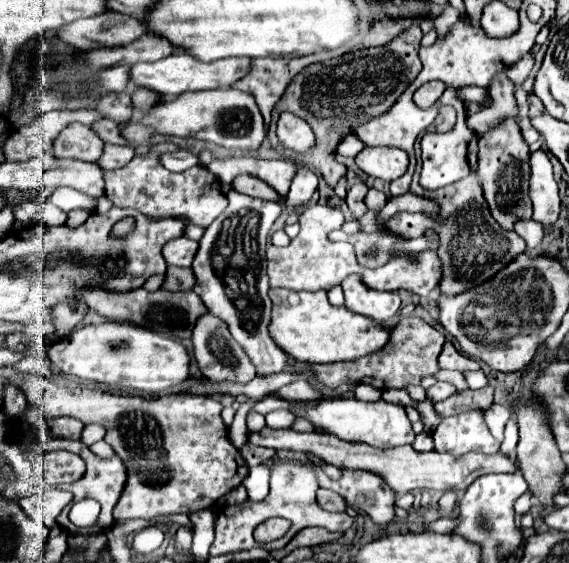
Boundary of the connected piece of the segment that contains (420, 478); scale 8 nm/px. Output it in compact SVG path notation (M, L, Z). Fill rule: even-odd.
M262 428L260 432L250 434L250 442L256 446L266 446L274 450L294 450L294 452L304 452L304 454L314 454L326 464L332 464L336 468L360 468L368 472L376 472L388 488L400 496L410 490L456 490L462 494L478 476L490 474L490 472L514 472L516 466L512 458L496 452L496 454L466 454L460 458L440 454L440 452L416 452L412 446L400 446L400 448L374 448L364 442L348 442L340 440L338 436L332 436L328 432L296 432L296 430L272 430L272 428Z

